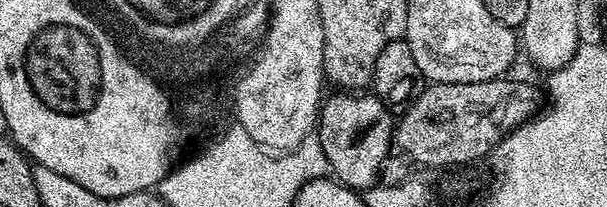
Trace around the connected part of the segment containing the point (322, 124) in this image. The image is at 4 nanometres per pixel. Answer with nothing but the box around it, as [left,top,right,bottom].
[315,93,395,191]

